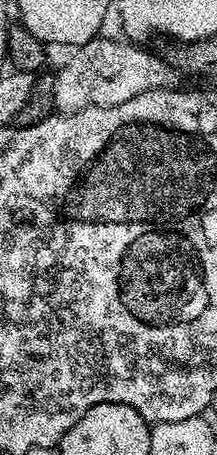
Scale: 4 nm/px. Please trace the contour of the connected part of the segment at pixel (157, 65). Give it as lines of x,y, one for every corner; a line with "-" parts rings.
97,36
86,44
75,47
68,58
68,63
56,74
52,82
52,102
55,109
62,114
77,114
91,106
110,108
114,104
126,104
126,100
134,100
134,96
142,96
142,92
151,90
171,90
177,85
178,71
171,61
163,62
156,54
143,50
140,44
128,40
115,42
112,38

